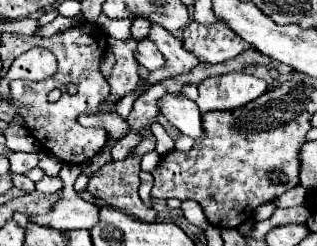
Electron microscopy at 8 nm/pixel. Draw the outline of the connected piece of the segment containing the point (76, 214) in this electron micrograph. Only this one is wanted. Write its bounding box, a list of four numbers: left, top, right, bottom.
[31,164,99,230]

